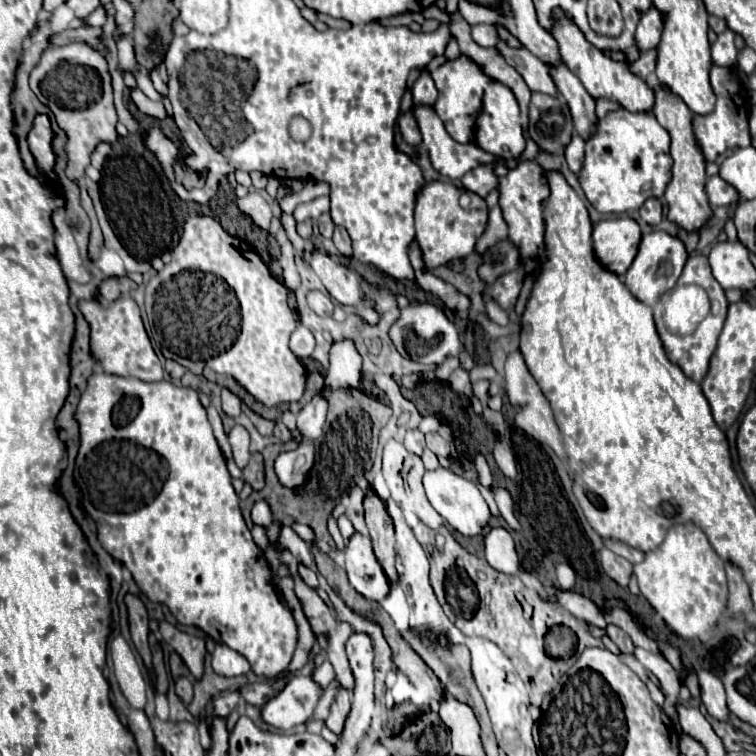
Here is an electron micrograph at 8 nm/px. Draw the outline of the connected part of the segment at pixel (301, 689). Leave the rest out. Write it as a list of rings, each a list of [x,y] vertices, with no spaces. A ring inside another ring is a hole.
[[[295,675],[287,687],[261,707],[267,723],[279,729],[303,725],[313,717],[317,701],[323,697],[323,687],[307,675]]]

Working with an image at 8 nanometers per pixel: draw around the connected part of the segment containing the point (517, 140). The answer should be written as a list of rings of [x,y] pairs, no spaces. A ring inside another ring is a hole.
[[[491,81],[483,95],[483,107],[477,117],[477,129],[475,129],[475,143],[485,149],[491,155],[499,155],[499,159],[519,159],[525,151],[525,137],[519,117],[519,105],[509,87],[503,83]]]

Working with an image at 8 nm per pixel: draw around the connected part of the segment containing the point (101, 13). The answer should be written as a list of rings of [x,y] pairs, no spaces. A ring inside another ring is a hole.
[[[101,6],[96,11],[83,19],[83,22],[90,26],[102,27],[107,20],[106,12]]]

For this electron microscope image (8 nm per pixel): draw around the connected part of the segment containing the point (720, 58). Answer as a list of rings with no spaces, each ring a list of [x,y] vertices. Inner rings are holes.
[[[725,29],[715,45],[711,47],[711,57],[713,57],[713,65],[717,67],[737,67],[737,49],[735,49],[735,33],[731,29]]]

